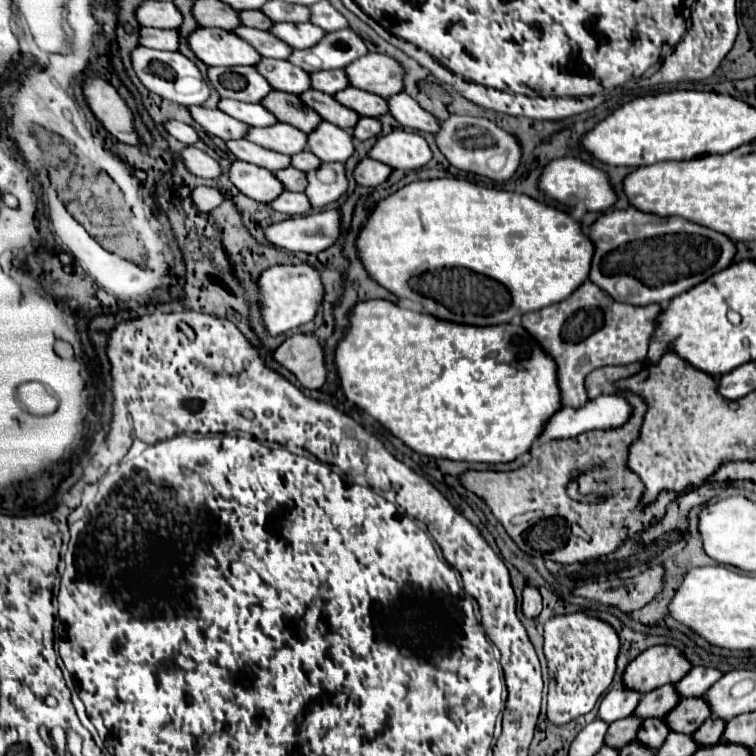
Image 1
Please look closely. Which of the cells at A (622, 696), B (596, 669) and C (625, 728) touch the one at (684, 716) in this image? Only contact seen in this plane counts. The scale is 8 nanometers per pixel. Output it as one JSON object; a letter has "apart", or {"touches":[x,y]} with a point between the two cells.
{"A":"apart","B":"apart","C":"apart"}

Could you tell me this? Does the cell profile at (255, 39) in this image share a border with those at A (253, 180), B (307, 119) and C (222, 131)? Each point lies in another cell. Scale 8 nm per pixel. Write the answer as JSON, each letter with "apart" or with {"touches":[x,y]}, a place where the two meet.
{"A":"apart","B":"apart","C":"apart"}

